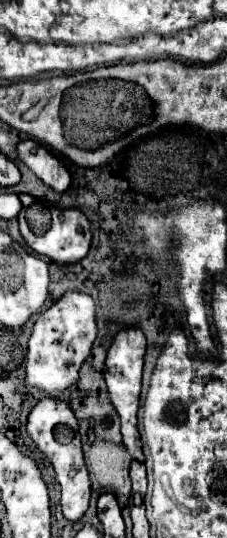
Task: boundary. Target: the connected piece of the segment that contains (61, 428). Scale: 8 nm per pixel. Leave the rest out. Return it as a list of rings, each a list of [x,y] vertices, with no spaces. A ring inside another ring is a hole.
[[[42,398],[32,408],[26,428],[28,428],[28,434],[34,440],[34,444],[42,450],[42,454],[52,462],[52,466],[56,470],[56,480],[60,482],[60,488],[62,488],[60,506],[62,506],[64,516],[72,522],[80,520],[84,516],[84,512],[88,510],[90,480],[88,480],[88,470],[86,470],[86,464],[84,464],[78,422],[76,422],[74,412],[70,410],[70,404],[66,400]]]

